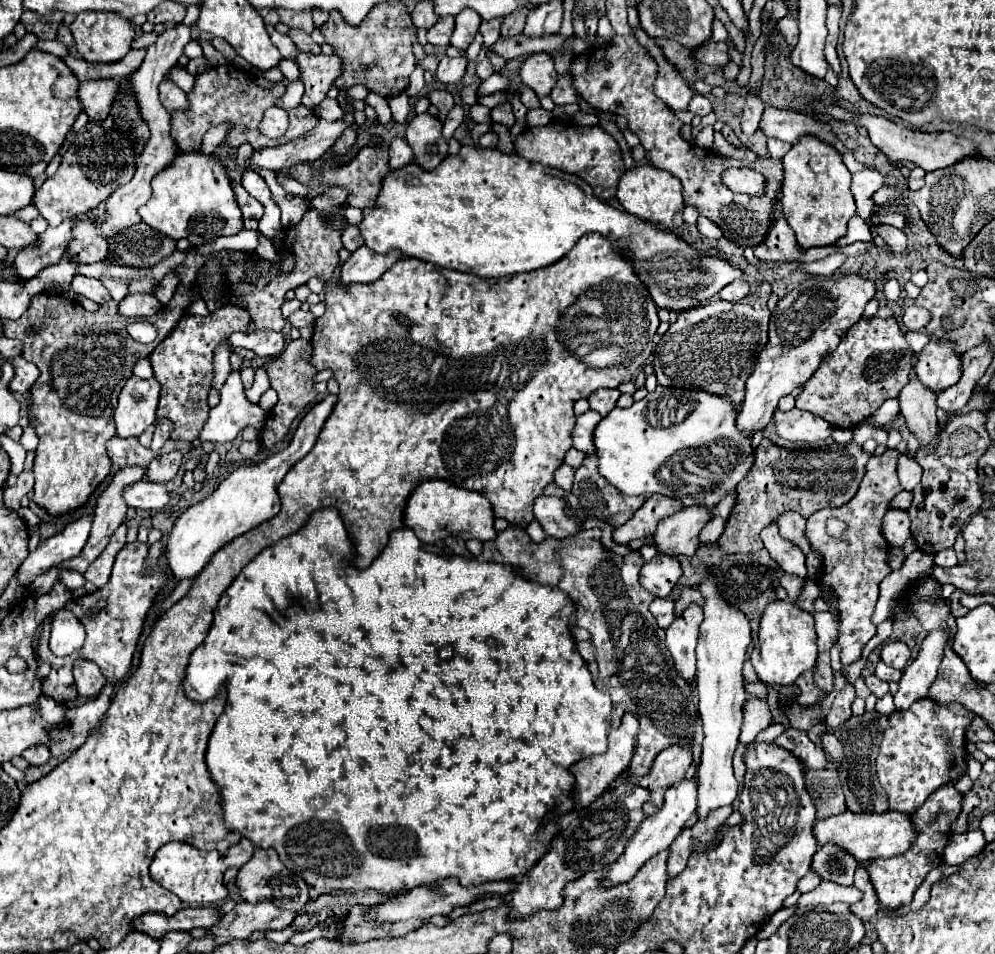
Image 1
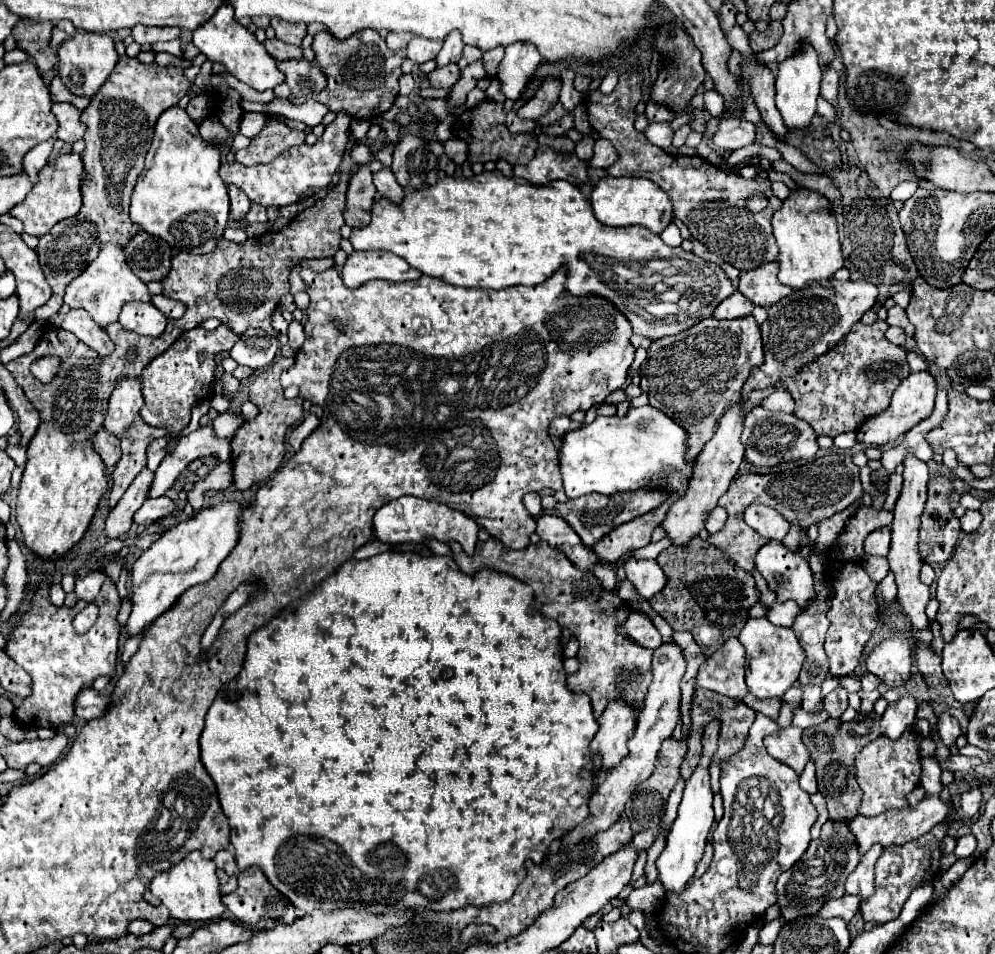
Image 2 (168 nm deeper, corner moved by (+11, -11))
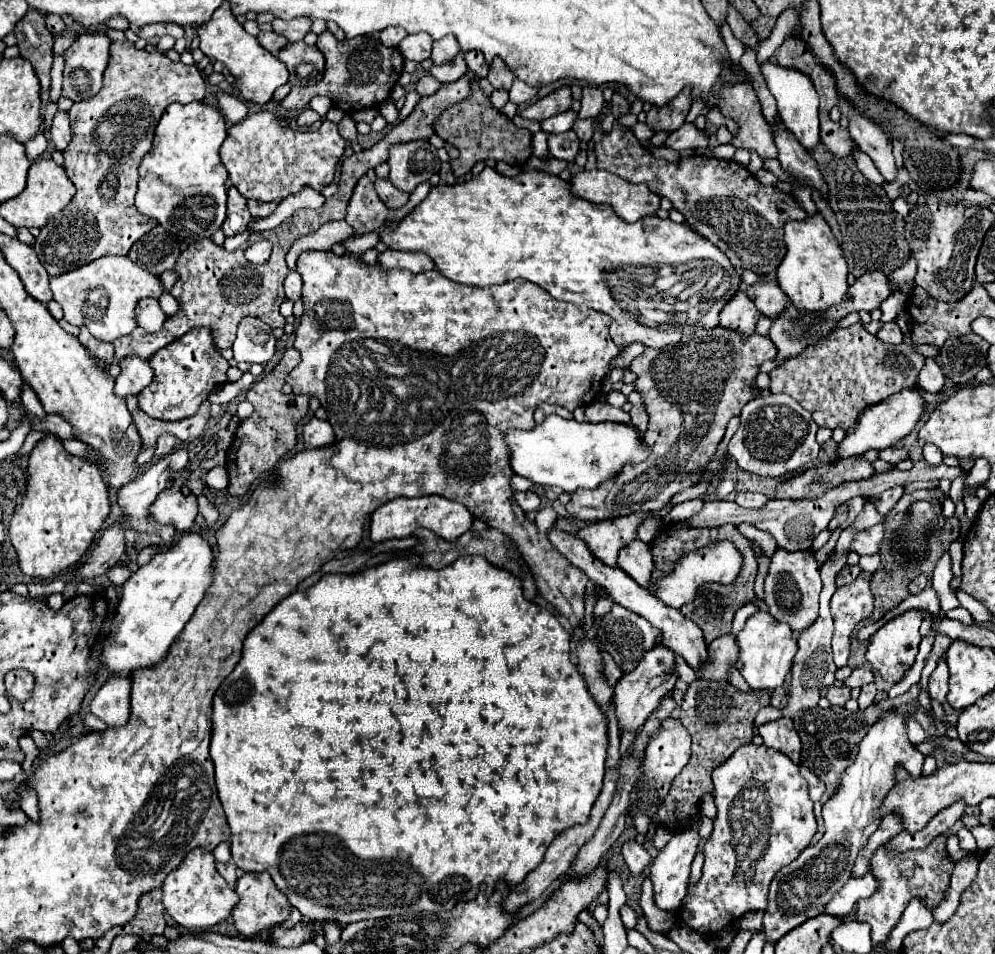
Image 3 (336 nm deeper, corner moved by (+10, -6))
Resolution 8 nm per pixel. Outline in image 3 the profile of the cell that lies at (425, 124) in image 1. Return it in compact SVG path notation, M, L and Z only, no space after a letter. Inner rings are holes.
M427 140L391 146L389 150L389 180L395 188L411 194L417 184L427 182L439 172L441 162L437 150Z

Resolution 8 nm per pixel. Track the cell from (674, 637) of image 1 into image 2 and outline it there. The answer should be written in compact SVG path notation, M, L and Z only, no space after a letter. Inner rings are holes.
M674 641L672 643L662 643L654 651L652 667L654 667L654 679L652 679L652 685L648 687L648 695L646 695L646 701L644 701L644 715L640 715L638 725L636 725L636 733L628 741L630 753L616 767L608 769L604 779L596 785L596 791L592 791L592 795L590 795L590 815L564 837L562 849L570 847L572 843L578 843L584 837L592 837L596 831L608 829L612 823L616 823L620 819L620 813L624 811L624 805L632 797L634 789L652 775L658 749L660 749L662 741L672 735L672 731L674 731L674 727L680 719L680 713L678 713L680 681L686 673L686 659L684 659L682 647Z

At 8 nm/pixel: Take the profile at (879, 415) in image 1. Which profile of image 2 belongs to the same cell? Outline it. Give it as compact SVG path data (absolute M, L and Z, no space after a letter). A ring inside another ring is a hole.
M856 431L854 433L842 433L838 437L834 437L834 445L840 449L850 449L856 445Z

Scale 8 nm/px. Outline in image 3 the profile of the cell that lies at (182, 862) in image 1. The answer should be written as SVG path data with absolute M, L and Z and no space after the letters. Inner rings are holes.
M201 848L191 850L191 854L185 856L181 866L167 874L163 884L165 910L185 930L203 930L219 924L221 920L231 916L237 902L239 902L239 896L235 894L233 888L229 888L229 884L217 872L213 854Z

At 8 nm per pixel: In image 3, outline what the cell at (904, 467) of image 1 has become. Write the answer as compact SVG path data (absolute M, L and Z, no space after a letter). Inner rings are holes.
M895 486L895 488L889 488L889 490L885 490L881 496L877 496L875 500L873 500L873 504L875 504L875 508L877 508L877 512L879 514L887 514L897 502L899 502L899 498L903 496L903 488L901 486Z

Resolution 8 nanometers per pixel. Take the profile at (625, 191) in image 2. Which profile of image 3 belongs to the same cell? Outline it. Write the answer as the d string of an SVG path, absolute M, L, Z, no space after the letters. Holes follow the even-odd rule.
M583 170L583 172L577 172L569 178L569 184L571 184L571 194L579 196L579 198L585 198L593 204L609 204L613 206L613 210L627 222L635 222L643 216L649 216L649 214L655 214L659 210L659 196L657 194L651 194L651 190L645 186L645 184L631 184L631 182L625 182L623 178L617 178L615 174L609 174L605 170Z

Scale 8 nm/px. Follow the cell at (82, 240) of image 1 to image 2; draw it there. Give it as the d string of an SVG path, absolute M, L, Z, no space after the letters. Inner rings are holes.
M122 57L116 63L114 73L108 77L108 81L100 87L100 91L92 97L90 105L84 109L82 119L88 125L88 131L84 135L86 149L82 153L82 159L84 159L88 181L90 181L88 185L84 185L84 191L82 191L84 205L82 205L82 209L80 209L80 213L76 217L56 223L50 229L50 233L40 237L40 243L38 243L40 267L42 267L44 275L46 275L46 281L52 287L52 293L56 293L56 305L62 305L62 303L58 303L60 301L58 297L64 295L64 289L68 287L68 283L72 283L84 271L84 267L88 267L88 263L98 255L102 243L111 242L119 246L119 235L122 235L122 243L128 243L128 239L132 235L136 235L136 231L140 231L128 219L132 187L134 187L138 175L144 169L144 157L146 157L146 153L150 149L152 129L154 129L154 123L156 123L158 115L162 111L166 111L168 107L176 105L188 93L190 85L192 83L182 75L180 67L172 67L172 65L162 67L162 65L156 65L156 63L144 65L144 63L136 61L136 59Z

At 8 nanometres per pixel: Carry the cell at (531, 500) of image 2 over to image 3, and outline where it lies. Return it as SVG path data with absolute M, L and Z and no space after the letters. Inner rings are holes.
M515 492L515 502L521 506L523 512L531 512L539 508L539 496L533 492Z

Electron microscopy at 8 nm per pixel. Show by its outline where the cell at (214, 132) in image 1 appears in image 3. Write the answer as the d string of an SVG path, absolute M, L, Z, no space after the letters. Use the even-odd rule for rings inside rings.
M293 42L293 44L287 44L277 56L289 70L289 84L291 86L311 86L323 76L325 58L317 46L307 46L305 42ZM303 62L313 66L313 72L309 76L297 74L297 66Z

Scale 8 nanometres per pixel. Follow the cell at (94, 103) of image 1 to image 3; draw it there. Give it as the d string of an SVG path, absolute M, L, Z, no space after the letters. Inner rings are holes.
M57 112L53 118L51 126L51 142L55 150L65 150L65 146L71 142L71 126L69 126L69 116L65 112Z

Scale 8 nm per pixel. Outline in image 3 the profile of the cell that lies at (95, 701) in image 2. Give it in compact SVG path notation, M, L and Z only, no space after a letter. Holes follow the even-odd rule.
M109 678L91 700L91 712L109 726L125 726L131 714L129 682L125 678Z

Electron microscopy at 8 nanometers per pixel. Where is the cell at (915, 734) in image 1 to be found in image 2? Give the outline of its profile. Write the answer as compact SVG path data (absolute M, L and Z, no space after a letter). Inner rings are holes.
M908 727L898 739L888 739L880 735L872 743L868 743L856 755L856 775L862 789L862 805L860 815L880 815L890 809L908 809L906 795L920 785L922 765L920 765L920 743L914 727Z

